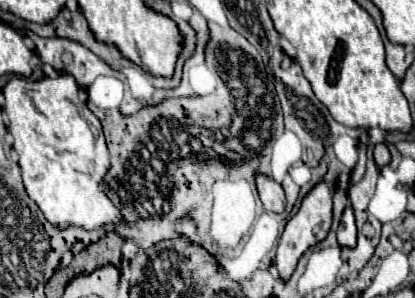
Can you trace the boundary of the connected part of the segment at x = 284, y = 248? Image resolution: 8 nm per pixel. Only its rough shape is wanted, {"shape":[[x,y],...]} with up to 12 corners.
{"shape":[[333,188],[307,192],[277,246],[281,278],[331,228]]}

